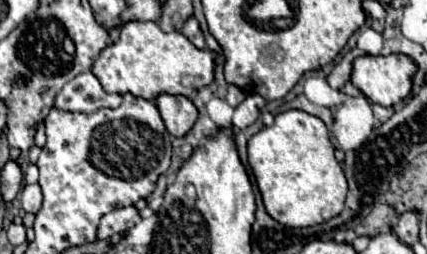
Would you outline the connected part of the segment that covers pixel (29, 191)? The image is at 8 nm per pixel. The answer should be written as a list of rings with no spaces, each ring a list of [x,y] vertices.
[[[26,184],[20,192],[20,202],[26,212],[36,214],[42,208],[42,190],[40,184]]]

